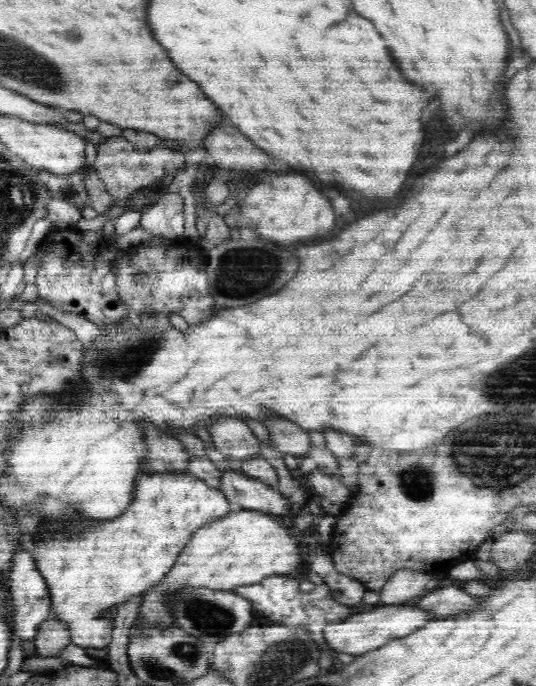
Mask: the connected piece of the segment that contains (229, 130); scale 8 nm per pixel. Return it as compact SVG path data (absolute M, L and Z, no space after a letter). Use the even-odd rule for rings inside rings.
M226 124L218 126L206 138L204 148L215 159L214 164L220 168L254 173L258 170L266 170L268 164L272 164L270 154L252 146L244 134L240 134L234 126L226 126Z

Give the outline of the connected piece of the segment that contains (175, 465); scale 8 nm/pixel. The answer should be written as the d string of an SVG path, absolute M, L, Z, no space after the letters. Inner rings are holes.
M146 426L146 444L148 444L148 458L162 460L166 474L187 474L190 454L184 444L176 438L162 434L160 430Z

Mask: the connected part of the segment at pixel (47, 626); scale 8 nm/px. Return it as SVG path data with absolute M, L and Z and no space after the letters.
M48 619L38 626L38 636L33 643L40 658L56 657L71 643L71 634L63 622Z

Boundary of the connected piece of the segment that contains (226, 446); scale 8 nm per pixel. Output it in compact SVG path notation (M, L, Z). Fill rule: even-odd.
M224 422L224 426L216 426L210 430L214 448L228 457L233 463L239 464L246 458L260 457L261 440L248 426L240 426L240 422Z

